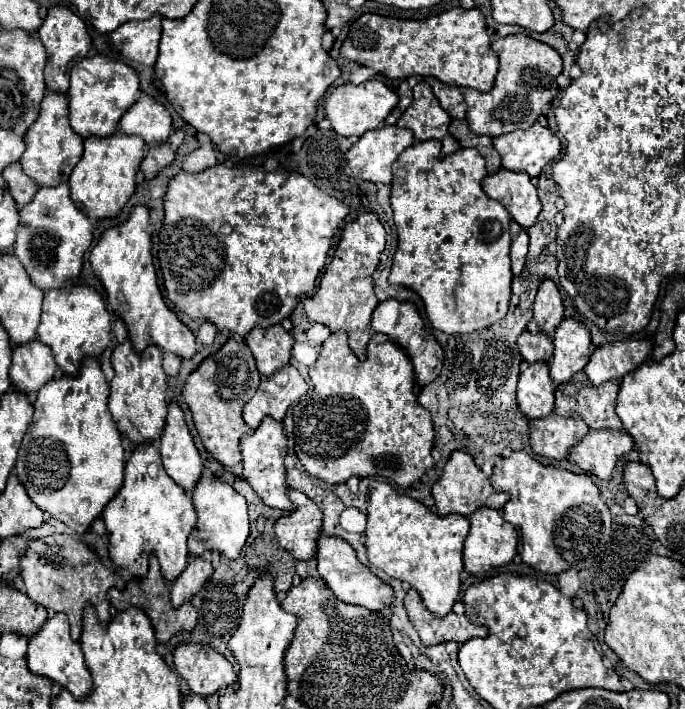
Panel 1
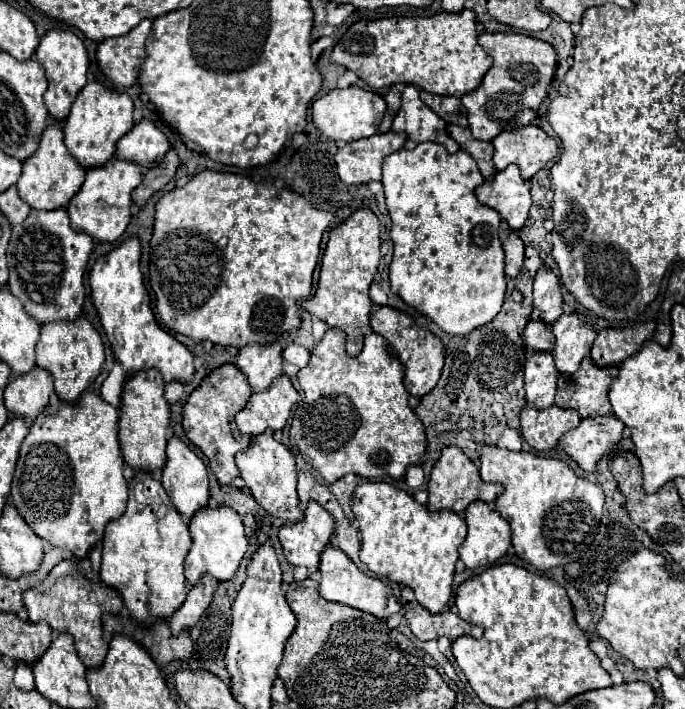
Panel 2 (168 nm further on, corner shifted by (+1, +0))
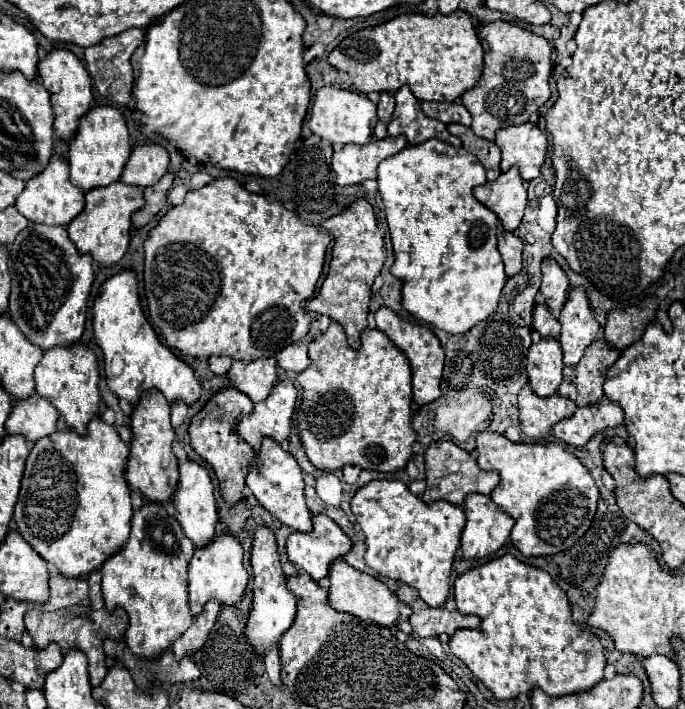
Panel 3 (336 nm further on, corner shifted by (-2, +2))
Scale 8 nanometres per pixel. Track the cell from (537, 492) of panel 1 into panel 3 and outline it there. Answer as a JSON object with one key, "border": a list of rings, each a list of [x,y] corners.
{"border":[[[482,431],[476,435],[476,451],[478,465],[482,469],[498,471],[500,475],[500,485],[490,493],[490,497],[498,507],[508,511],[512,519],[516,519],[510,539],[522,555],[540,557],[566,551],[566,547],[572,547],[574,541],[588,531],[596,511],[594,505],[588,505],[588,479],[592,479],[592,475],[568,449],[558,443],[512,443],[502,433]]]}

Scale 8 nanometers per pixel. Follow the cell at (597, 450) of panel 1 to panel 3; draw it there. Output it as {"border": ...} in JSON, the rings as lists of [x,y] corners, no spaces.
{"border":[[[602,397],[592,405],[578,407],[572,417],[556,423],[552,431],[560,441],[572,447],[584,447],[594,433],[608,427],[616,427],[622,421],[624,421],[624,411],[616,403]]]}

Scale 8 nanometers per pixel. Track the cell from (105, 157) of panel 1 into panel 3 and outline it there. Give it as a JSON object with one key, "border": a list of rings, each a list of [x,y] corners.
{"border":[[[118,181],[102,191],[90,191],[90,195],[86,195],[86,209],[66,227],[66,231],[78,253],[90,255],[102,267],[112,267],[124,257],[130,243],[130,217],[142,207],[142,191],[138,191],[138,187],[126,187]]]}

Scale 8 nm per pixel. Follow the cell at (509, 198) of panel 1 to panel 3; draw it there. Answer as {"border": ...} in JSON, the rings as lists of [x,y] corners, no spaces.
{"border":[[[510,167],[496,181],[476,187],[474,197],[498,215],[506,231],[514,231],[520,225],[526,207],[526,187],[518,167]]]}

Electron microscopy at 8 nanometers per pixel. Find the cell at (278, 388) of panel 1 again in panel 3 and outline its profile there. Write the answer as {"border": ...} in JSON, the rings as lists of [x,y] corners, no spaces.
{"border":[[[284,379],[270,391],[268,399],[262,403],[256,403],[252,413],[238,423],[240,437],[258,451],[264,437],[274,439],[276,443],[282,443],[290,435],[290,421],[296,407],[296,387],[292,381]]]}

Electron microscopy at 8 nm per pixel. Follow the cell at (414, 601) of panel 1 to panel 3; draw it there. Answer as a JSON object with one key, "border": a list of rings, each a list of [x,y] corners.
{"border":[[[400,585],[396,591],[396,597],[414,611],[410,617],[410,625],[418,637],[438,637],[440,633],[452,635],[462,627],[476,629],[480,625],[478,617],[464,615],[458,609],[448,611],[444,607],[436,607],[436,609],[428,607],[418,597],[418,591],[410,585]]]}

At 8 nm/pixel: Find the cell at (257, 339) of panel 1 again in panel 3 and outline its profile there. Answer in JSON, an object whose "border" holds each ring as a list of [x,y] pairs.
{"border":[[[256,359],[254,363],[232,363],[228,371],[230,385],[252,399],[252,403],[264,401],[278,379],[276,359]]]}

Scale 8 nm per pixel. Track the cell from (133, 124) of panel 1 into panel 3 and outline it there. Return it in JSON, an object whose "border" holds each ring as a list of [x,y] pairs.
{"border":[[[154,143],[142,145],[132,151],[120,181],[144,189],[158,183],[166,171],[168,171],[168,151],[162,145]]]}

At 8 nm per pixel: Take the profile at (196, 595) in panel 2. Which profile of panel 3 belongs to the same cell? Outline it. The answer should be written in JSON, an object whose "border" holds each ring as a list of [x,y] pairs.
{"border":[[[206,603],[206,607],[202,609],[202,615],[198,615],[198,619],[194,619],[194,623],[186,629],[186,633],[174,643],[172,653],[176,659],[194,655],[196,651],[200,651],[204,647],[214,623],[216,623],[218,613],[220,613],[220,607],[216,603]]]}

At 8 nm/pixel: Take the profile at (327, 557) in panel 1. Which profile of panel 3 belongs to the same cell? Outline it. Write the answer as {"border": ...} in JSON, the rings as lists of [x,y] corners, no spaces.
{"border":[[[338,559],[330,567],[330,605],[336,611],[350,613],[368,623],[376,623],[380,627],[392,627],[412,615],[412,609],[398,601],[398,597],[376,577],[366,575],[350,567],[344,559]]]}

